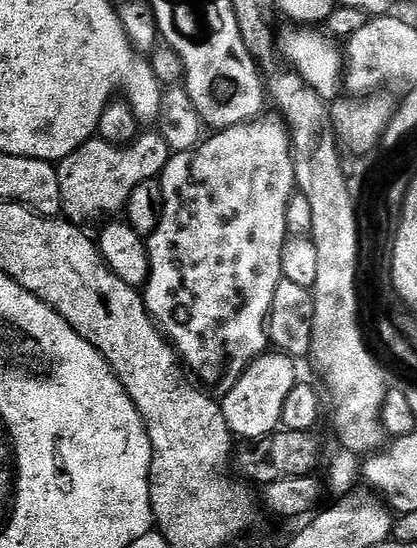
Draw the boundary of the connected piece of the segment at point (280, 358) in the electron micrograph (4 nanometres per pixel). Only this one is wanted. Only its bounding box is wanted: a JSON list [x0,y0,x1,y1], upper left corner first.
[220,349,296,441]

